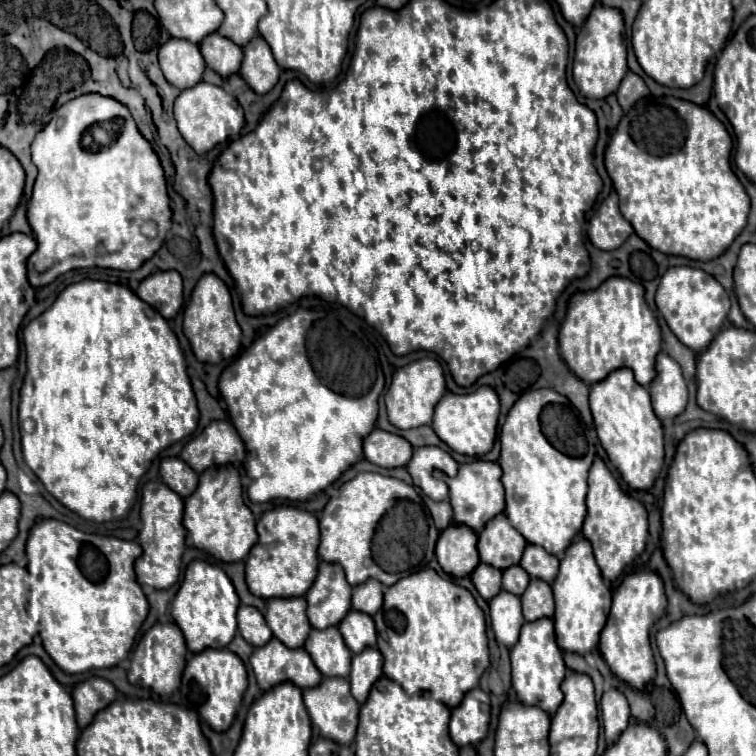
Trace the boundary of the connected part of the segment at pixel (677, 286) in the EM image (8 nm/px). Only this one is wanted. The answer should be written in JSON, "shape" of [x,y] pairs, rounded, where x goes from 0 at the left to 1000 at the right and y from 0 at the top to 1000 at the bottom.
{"shape":[[[910,351],[899,353],[886,353],[868,385],[868,406],[873,417],[881,422],[884,433],[889,440],[915,464],[926,467],[937,459],[939,448],[950,440],[955,427],[960,425],[963,409],[966,409],[966,396],[958,380],[934,358],[918,356]]]}

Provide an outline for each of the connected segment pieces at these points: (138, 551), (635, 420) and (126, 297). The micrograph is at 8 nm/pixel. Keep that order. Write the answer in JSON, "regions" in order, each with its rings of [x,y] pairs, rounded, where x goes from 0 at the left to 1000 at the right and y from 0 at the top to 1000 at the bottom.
{"regions":[[[[53,687],[37,710],[34,718],[34,737],[37,739],[37,747],[29,750],[34,753],[34,763],[32,763],[32,771],[34,771],[34,782],[37,782],[37,813],[42,821],[50,824],[50,837],[46,841],[53,840],[56,851],[58,851],[58,858],[61,864],[71,872],[71,877],[87,888],[87,890],[111,890],[116,885],[135,885],[135,882],[151,882],[156,880],[172,861],[177,845],[180,845],[180,837],[183,832],[188,829],[193,813],[196,813],[196,795],[188,784],[188,776],[185,771],[180,769],[180,761],[177,761],[177,739],[183,739],[183,734],[188,734],[188,724],[180,718],[180,716],[164,716],[164,713],[143,713],[143,710],[132,710],[132,708],[114,708],[108,702],[103,702],[101,697],[90,694],[90,692],[82,692],[82,689],[74,689],[74,687]]],[[[833,488],[810,491],[802,501],[780,512],[780,541],[791,581],[802,594],[807,610],[820,623],[823,634],[836,647],[860,647],[878,612],[878,575],[876,560],[860,536],[860,520],[841,507]]],[[[111,369],[106,374],[90,377],[69,401],[66,409],[61,409],[56,417],[42,422],[32,435],[32,456],[37,467],[37,491],[32,499],[32,509],[26,515],[25,557],[29,597],[32,597],[32,610],[34,615],[48,626],[48,631],[56,636],[63,652],[69,652],[85,671],[93,676],[101,676],[106,684],[119,687],[119,689],[148,689],[159,687],[172,676],[172,668],[177,665],[180,647],[185,631],[196,623],[201,607],[209,602],[209,597],[220,594],[222,589],[249,578],[259,562],[262,562],[262,538],[259,538],[259,525],[246,493],[246,480],[235,456],[235,448],[230,438],[222,433],[220,422],[209,414],[198,419],[196,403],[183,396],[183,390],[153,374],[140,374],[140,372],[124,372],[124,369]]]]}

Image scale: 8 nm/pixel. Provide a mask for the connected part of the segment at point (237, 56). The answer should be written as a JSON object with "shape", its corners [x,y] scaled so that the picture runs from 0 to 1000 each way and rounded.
{"shape":[[[278,44],[267,52],[265,67],[270,81],[278,91],[291,97],[294,102],[302,102],[315,94],[315,83],[320,81],[320,62],[307,57],[304,52],[294,49],[291,44]]]}

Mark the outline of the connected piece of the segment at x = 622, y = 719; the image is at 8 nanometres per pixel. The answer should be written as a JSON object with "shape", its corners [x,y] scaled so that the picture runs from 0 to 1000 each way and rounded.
{"shape":[[[815,909],[799,914],[796,927],[796,954],[799,954],[799,972],[802,980],[810,983],[828,962],[833,954],[833,933],[831,925],[823,914],[817,914]]]}

